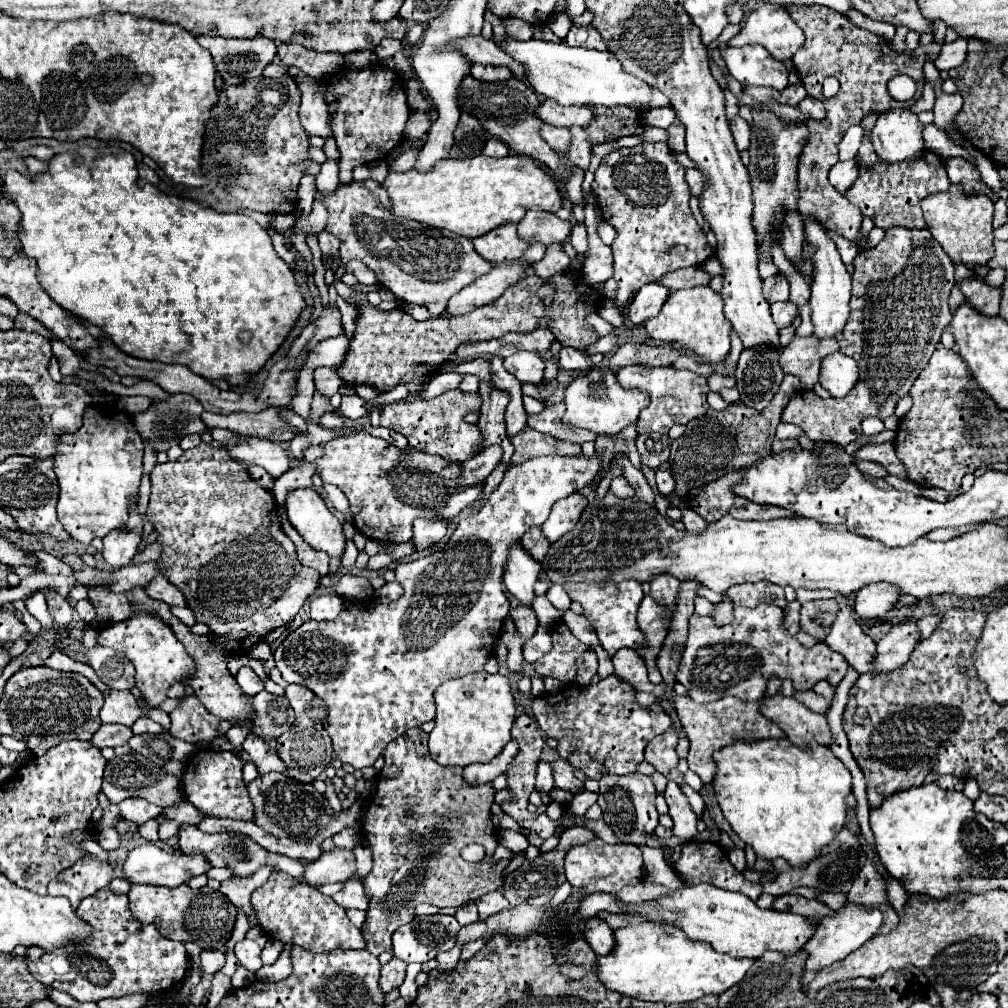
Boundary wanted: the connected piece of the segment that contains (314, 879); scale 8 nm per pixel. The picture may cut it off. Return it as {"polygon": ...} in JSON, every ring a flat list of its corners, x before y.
{"polygon":[[335,848,329,854,321,854,317,860,309,860,305,864,305,872,303,872,301,882,317,888,317,886,323,886,323,884,347,880,351,874,355,874,353,852]]}

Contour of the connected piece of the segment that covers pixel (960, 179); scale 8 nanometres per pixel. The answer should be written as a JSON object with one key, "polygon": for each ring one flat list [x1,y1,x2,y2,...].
{"polygon":[[949,158,947,164,947,174,949,174,949,180,951,184,959,184,963,188,965,194,989,194,989,188,985,188,983,184,979,184,975,180,975,166,971,162,967,162,965,158]]}

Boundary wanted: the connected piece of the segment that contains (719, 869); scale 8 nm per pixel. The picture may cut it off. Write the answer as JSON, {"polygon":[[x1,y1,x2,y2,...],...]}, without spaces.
{"polygon":[[687,842,673,868,687,884,711,882,723,890,743,892,751,900,763,892,759,882,747,882,741,872,735,872,728,857,723,856,723,848,713,842]]}

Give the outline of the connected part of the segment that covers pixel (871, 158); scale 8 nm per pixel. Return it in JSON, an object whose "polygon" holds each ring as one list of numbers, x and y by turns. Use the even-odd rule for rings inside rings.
{"polygon":[[865,130,864,132,865,134,863,136,861,147,857,154,857,163,859,168,873,168,878,157,875,152,873,152,873,146,869,140,870,131]]}

